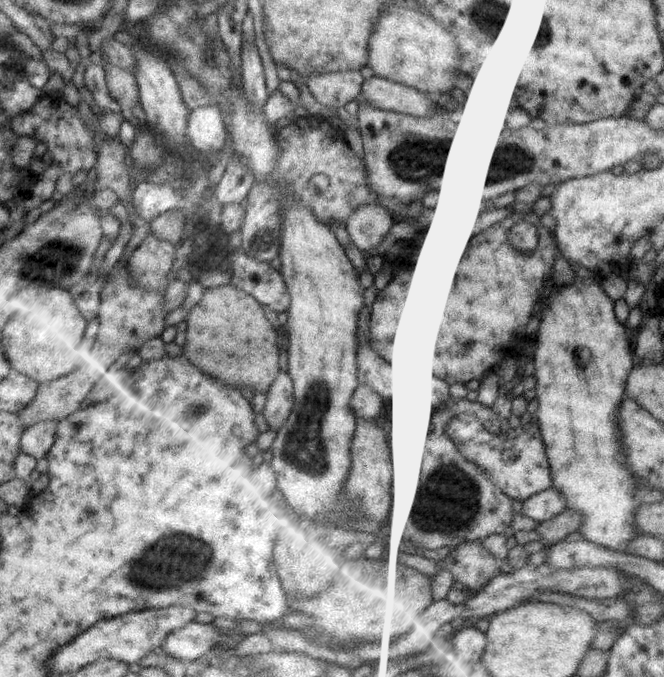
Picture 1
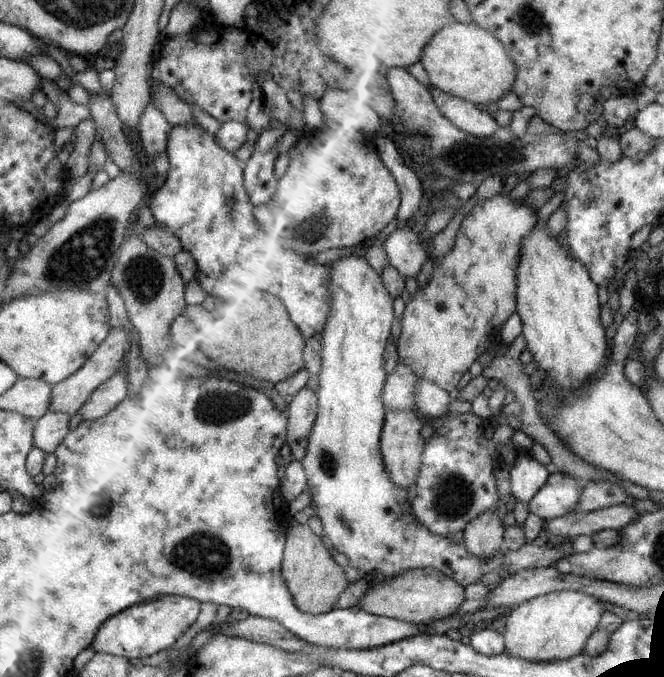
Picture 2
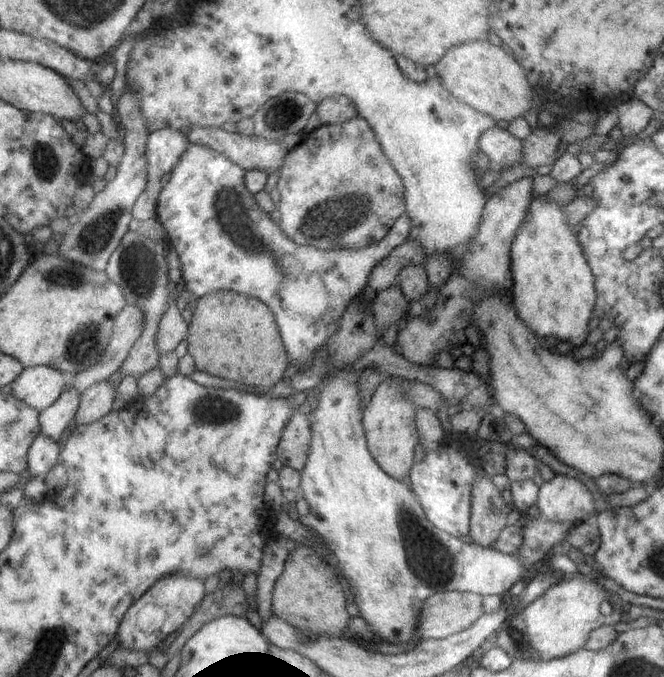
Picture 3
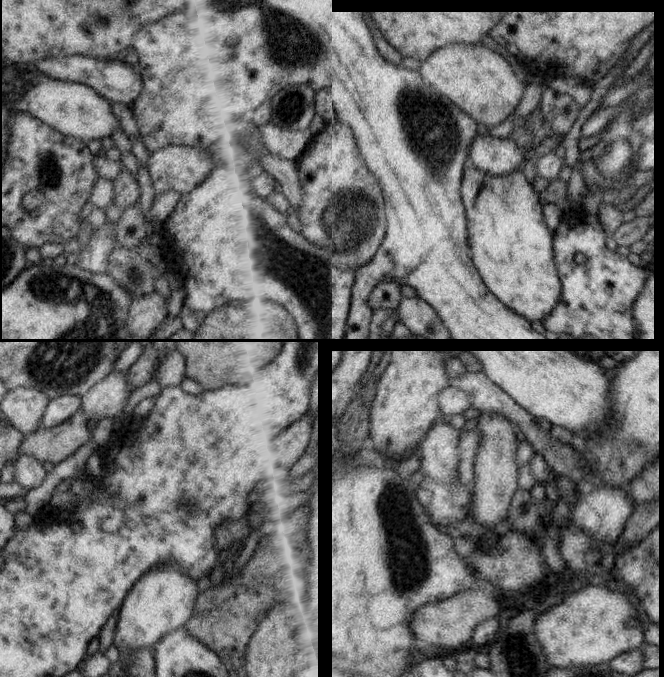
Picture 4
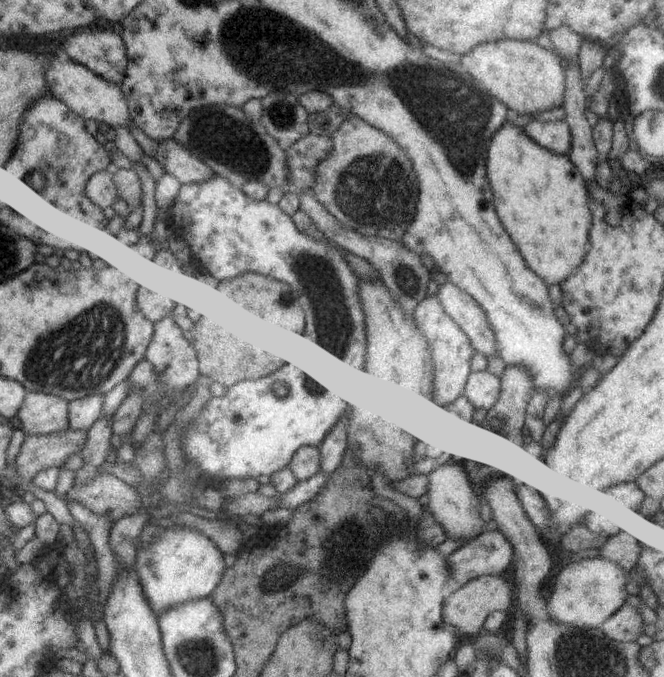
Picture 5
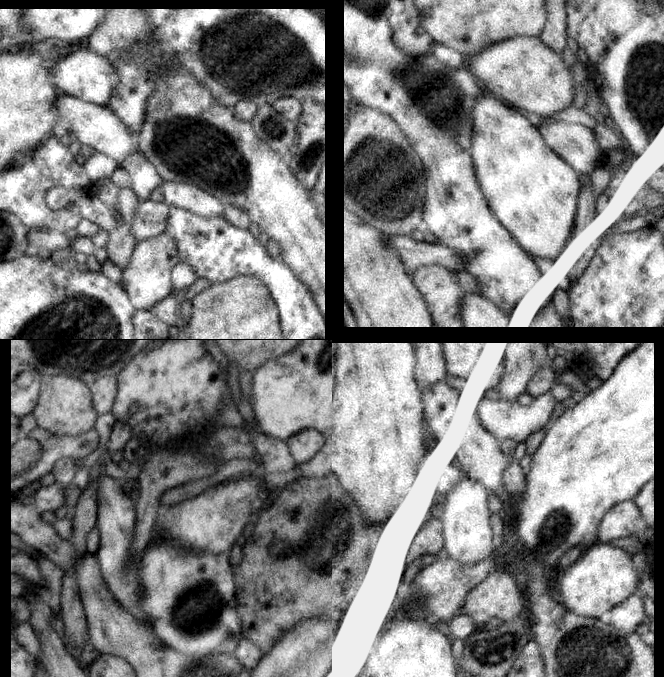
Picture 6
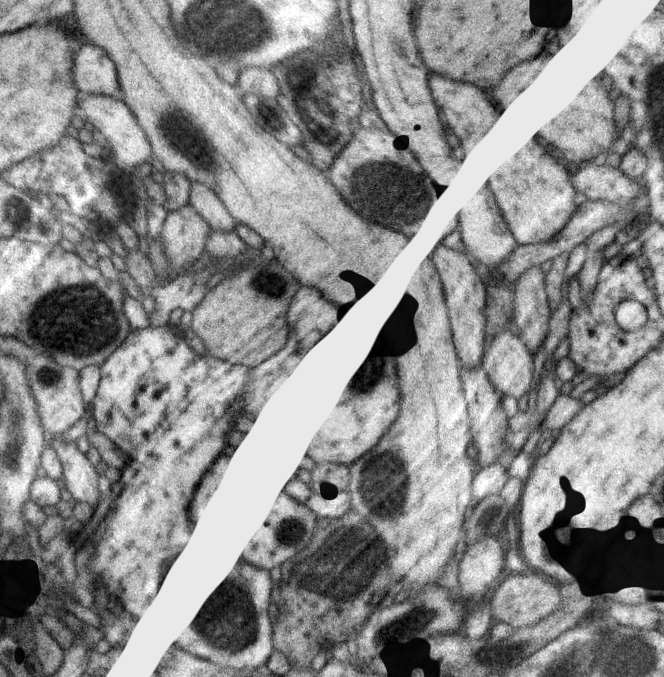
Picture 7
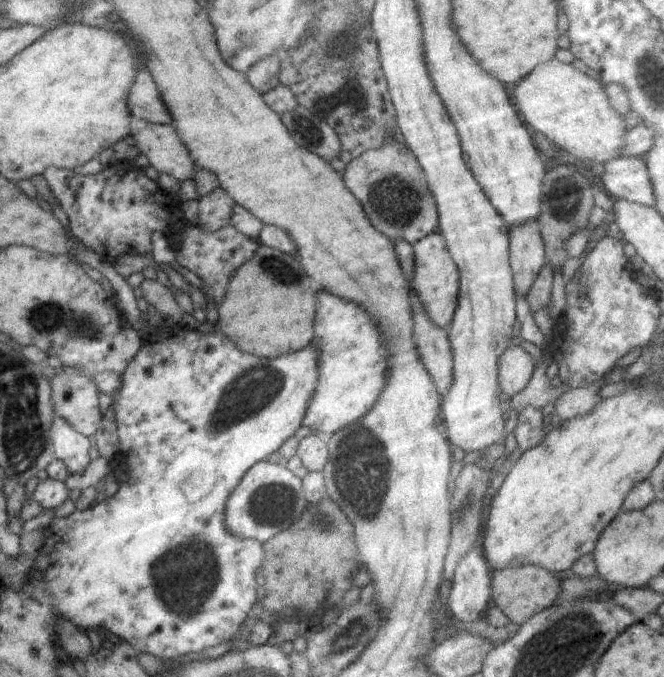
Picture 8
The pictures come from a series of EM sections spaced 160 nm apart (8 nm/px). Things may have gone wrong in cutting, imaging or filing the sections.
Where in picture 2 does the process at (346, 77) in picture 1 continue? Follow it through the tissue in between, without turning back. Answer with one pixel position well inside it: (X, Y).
(345, 108)

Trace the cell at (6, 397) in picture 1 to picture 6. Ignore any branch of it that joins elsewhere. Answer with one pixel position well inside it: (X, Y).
(67, 408)

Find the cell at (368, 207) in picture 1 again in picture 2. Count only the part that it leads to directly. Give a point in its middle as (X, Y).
(407, 254)

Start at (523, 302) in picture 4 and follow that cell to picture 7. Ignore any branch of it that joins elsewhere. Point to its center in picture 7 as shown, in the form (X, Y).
(535, 196)

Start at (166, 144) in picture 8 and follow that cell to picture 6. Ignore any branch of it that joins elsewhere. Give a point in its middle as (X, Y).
(99, 126)

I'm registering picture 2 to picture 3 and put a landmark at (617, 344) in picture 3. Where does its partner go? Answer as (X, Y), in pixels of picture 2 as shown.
(618, 344)

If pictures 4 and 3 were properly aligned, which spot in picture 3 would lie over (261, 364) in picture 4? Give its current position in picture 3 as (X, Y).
(268, 367)

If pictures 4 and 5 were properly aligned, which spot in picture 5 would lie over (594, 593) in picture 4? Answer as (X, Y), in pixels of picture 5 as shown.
(582, 573)

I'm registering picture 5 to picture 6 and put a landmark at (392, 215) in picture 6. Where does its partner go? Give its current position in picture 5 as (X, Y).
(400, 227)

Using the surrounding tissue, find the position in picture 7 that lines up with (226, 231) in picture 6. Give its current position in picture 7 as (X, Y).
(228, 234)

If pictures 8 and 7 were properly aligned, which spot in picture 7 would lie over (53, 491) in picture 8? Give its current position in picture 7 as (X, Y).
(49, 487)

